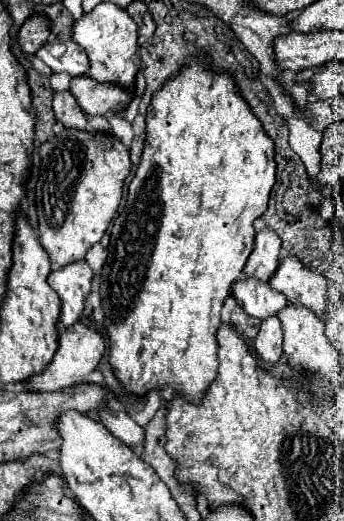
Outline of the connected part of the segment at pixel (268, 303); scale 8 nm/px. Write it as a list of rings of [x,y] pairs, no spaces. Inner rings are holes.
[[[243,277],[237,281],[231,289],[235,301],[251,315],[257,319],[267,319],[277,315],[285,305],[287,299],[285,295],[273,291],[269,283],[261,283],[257,279],[247,279]]]

